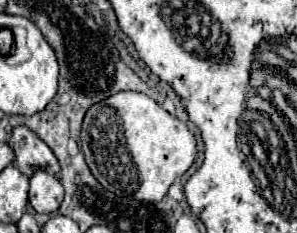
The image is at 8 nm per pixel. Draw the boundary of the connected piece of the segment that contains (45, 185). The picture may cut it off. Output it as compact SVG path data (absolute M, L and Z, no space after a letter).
M36 170L30 178L30 204L36 212L56 212L64 198L62 184L46 170Z

